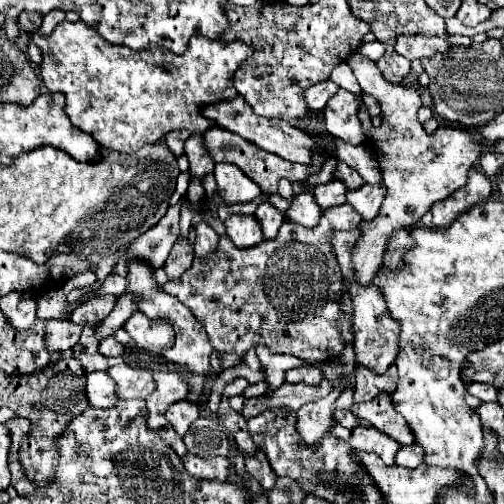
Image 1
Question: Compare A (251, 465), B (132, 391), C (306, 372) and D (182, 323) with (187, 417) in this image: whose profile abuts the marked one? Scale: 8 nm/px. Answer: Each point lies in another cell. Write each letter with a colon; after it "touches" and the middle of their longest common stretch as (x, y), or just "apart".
A: apart
B: apart
C: apart
D: touches (190, 401)

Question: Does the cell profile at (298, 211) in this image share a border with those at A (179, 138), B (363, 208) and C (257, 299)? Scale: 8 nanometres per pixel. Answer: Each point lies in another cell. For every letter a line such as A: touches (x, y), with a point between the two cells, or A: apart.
A: apart
B: apart
C: touches (302, 224)

